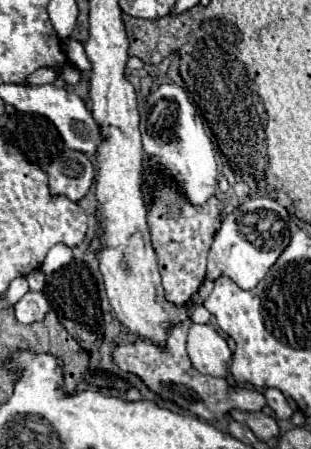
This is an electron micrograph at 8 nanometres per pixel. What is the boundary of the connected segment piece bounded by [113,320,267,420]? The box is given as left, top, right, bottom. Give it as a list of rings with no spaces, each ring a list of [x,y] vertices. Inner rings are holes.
[[[191,320],[177,324],[171,330],[171,336],[169,336],[165,348],[159,348],[159,346],[151,344],[149,340],[139,338],[133,344],[117,346],[117,350],[113,352],[113,358],[121,370],[133,372],[139,378],[143,378],[143,382],[149,386],[149,390],[163,396],[165,400],[179,404],[181,408],[189,410],[191,414],[195,414],[203,420],[217,420],[217,418],[225,416],[231,408],[239,408],[245,412],[263,410],[267,402],[259,390],[249,390],[249,388],[247,390],[233,390],[233,388],[229,388],[225,378],[205,376],[193,368],[193,364],[187,356],[187,350],[185,350],[185,338],[187,338],[189,326],[191,326]]]

